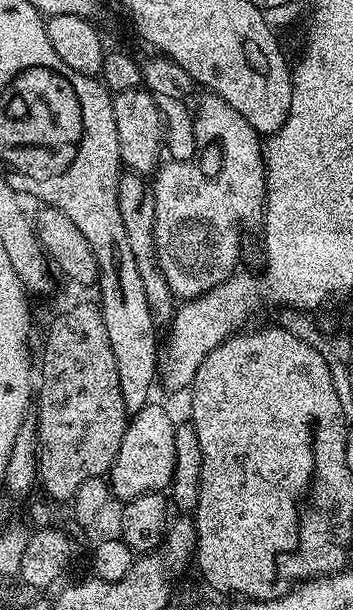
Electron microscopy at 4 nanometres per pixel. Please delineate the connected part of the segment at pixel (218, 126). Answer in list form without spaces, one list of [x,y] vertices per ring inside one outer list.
[[[211,92],[205,93],[205,98],[201,100],[200,107],[197,105],[194,110],[194,125],[196,128],[197,139],[204,140],[204,138],[221,138],[224,141],[224,160],[220,166],[220,172],[216,178],[207,178],[202,171],[196,167],[195,161],[191,162],[174,162],[171,160],[165,161],[163,165],[155,171],[154,179],[151,183],[152,191],[154,192],[154,232],[152,233],[152,245],[156,252],[156,264],[160,271],[160,275],[164,278],[164,282],[168,289],[172,291],[173,295],[180,300],[191,300],[200,297],[201,294],[207,294],[208,291],[215,288],[215,286],[225,285],[229,281],[228,278],[232,274],[232,269],[236,266],[236,261],[240,258],[240,242],[238,240],[238,227],[242,216],[246,218],[246,206],[242,204],[242,190],[246,188],[256,188],[262,190],[266,188],[266,176],[264,175],[264,147],[262,145],[261,135],[256,133],[255,128],[250,125],[246,119],[238,112],[234,112],[234,108],[230,108],[230,104],[226,104],[224,98],[220,98],[217,94]]]

